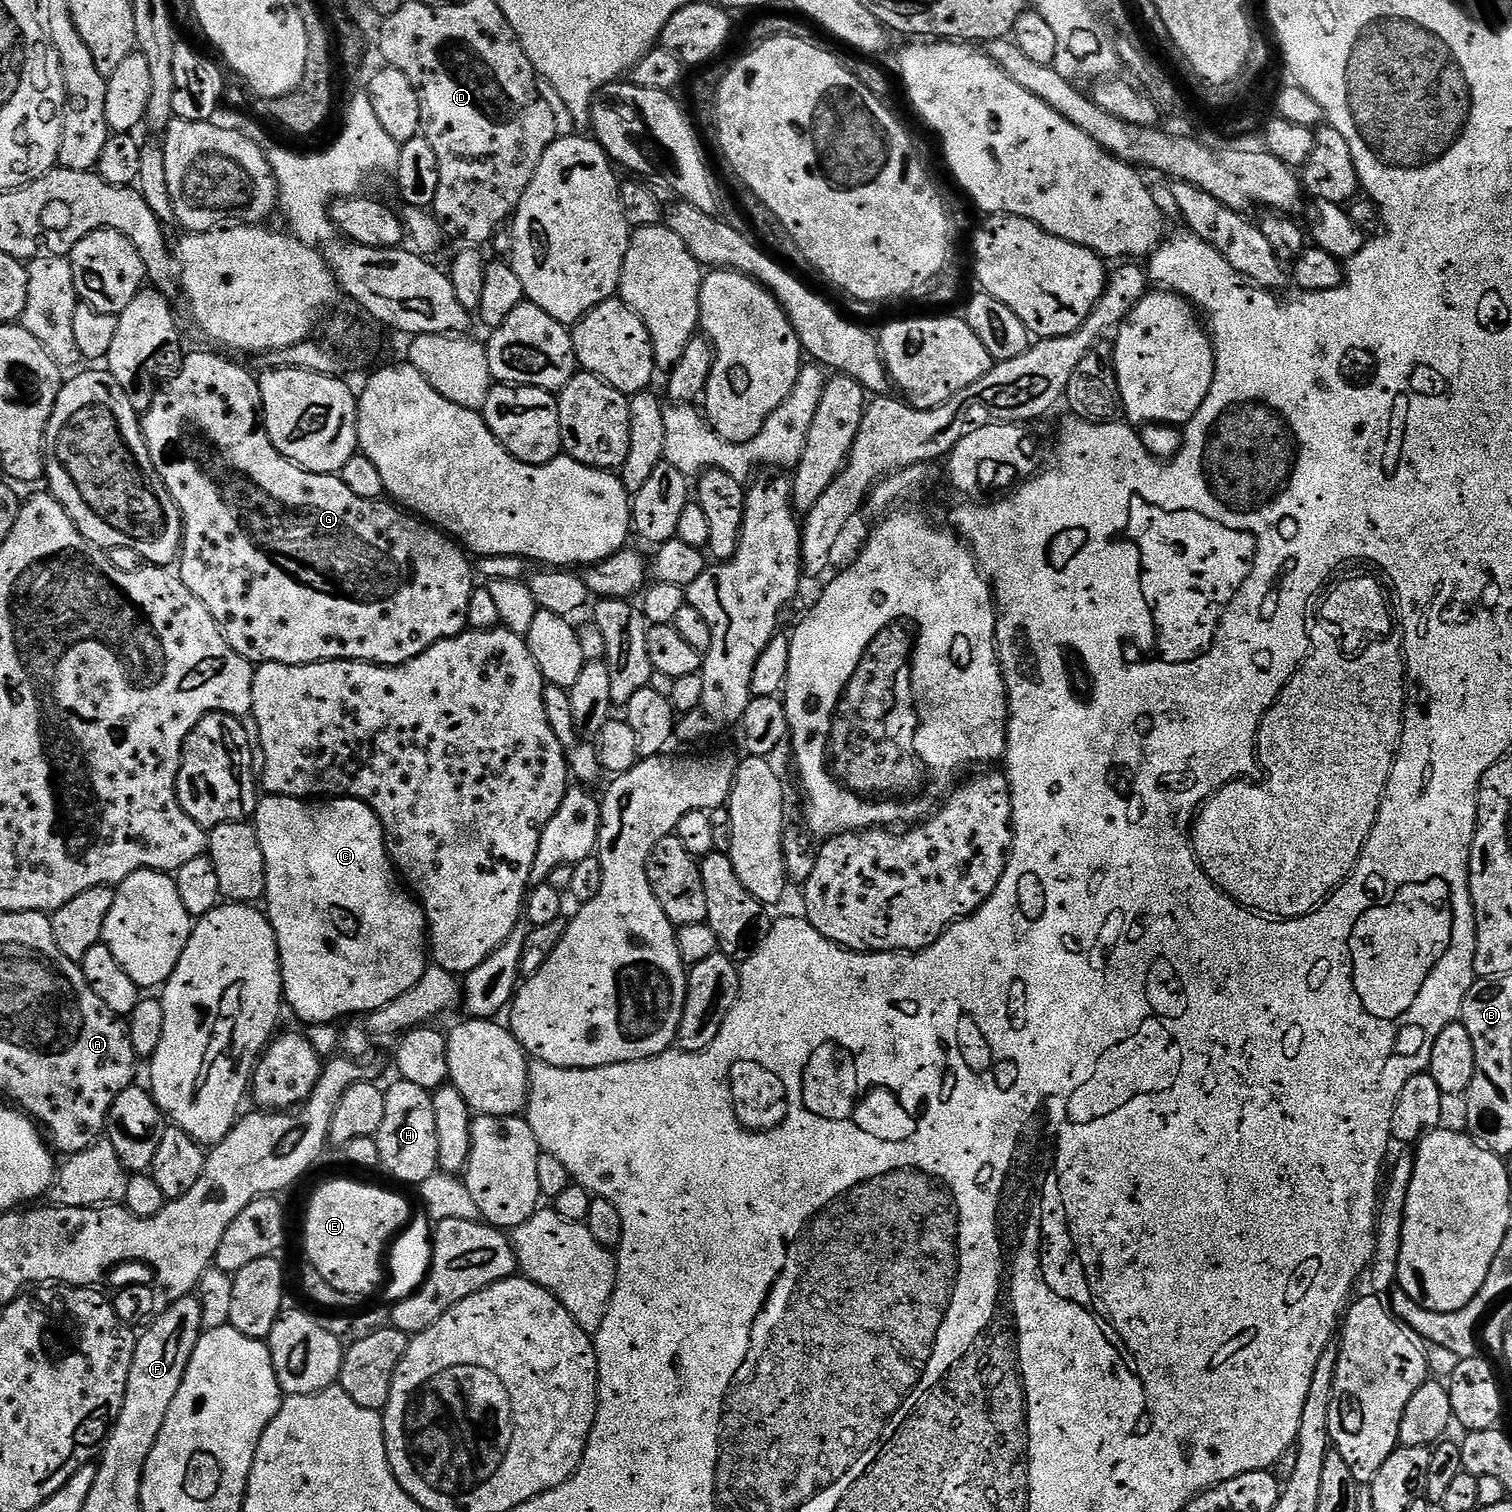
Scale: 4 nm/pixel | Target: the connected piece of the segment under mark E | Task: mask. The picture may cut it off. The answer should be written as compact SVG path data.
M332 1180L313 1194L304 1216L307 1263L312 1264L334 1290L346 1290L346 1294L364 1298L379 1284L381 1287L380 1263L383 1260L385 1263L390 1241L409 1220L408 1204L398 1193L372 1184L359 1184L356 1180Z

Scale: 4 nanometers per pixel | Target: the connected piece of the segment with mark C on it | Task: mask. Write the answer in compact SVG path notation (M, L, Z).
M268 794L256 805L254 823L256 826L256 833L258 834L258 842L262 846L262 858L264 859L264 869L266 870L266 886L264 887L266 901L268 900L266 915L268 921L272 923L272 929L276 935L276 945L280 951L280 977L284 979L284 1000L286 1001L287 1007L288 1004L292 1007L292 1012L298 1019L305 1020L305 1025L311 1026L313 1024L332 1024L333 1022L337 1022L336 1020L342 1019L343 1016L356 1016L359 1012L361 1012L361 1014L367 1014L374 1010L378 1010L382 1006L386 1006L386 1002L394 1002L394 998L398 998L398 994L406 994L406 990L410 990L410 986L414 986L420 981L424 969L429 967L430 964L428 919L424 916L424 910L420 907L419 900L416 899L411 891L406 890L391 858L388 857L388 847L384 841L384 828L380 825L380 820L374 814L374 810L370 810L370 806L366 806L362 802L358 802L351 798L301 798L299 796L273 796Z

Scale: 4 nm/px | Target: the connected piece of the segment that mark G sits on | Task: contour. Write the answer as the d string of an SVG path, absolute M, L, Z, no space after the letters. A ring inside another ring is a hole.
M189 351L184 357L184 363L180 365L180 371L157 391L156 396L152 399L152 405L149 406L147 412L143 413L142 416L146 450L150 450L150 462L154 462L154 470L162 478L164 485L170 490L170 494L174 498L174 502L180 511L180 516L184 519L184 542L180 545L178 574L182 578L182 582L186 582L186 590L190 590L190 594L194 594L194 598L198 598L198 602L202 602L202 606L206 606L206 610L210 610L210 614L214 618L218 630L226 638L226 642L230 647L232 647L239 656L251 660L253 665L256 666L262 664L319 664L322 660L359 660L362 664L395 666L397 664L404 664L408 660L413 660L414 657L422 654L427 648L437 644L438 641L449 640L450 638L459 636L461 632L465 631L465 629L468 628L470 594L474 587L474 581L472 581L474 564L471 564L471 562L467 560L469 557L466 555L465 549L461 547L455 539L445 535L441 529L417 518L415 515L409 514L405 509L397 506L395 503L389 502L384 498L379 500L358 498L358 494L353 494L350 486L346 486L346 482L342 482L339 475L326 472L308 472L304 468L299 468L299 466L292 463L292 461L287 460L274 446L274 442L270 442L268 431L264 429L263 414L264 403L262 402L262 394L260 393L260 382L255 375L252 377L242 365L235 364L234 361L227 360L226 357L219 356L216 352Z

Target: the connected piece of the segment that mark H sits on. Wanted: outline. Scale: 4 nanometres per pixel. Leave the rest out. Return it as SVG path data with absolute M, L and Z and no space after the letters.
M393 1079L392 1085L387 1085L384 1097L386 1098L386 1115L382 1117L382 1126L374 1138L378 1146L380 1163L383 1171L388 1171L396 1180L404 1184L419 1186L426 1182L426 1178L437 1175L440 1163L438 1162L438 1122L434 1122L434 1102L432 1092L422 1086L414 1086L414 1082Z

